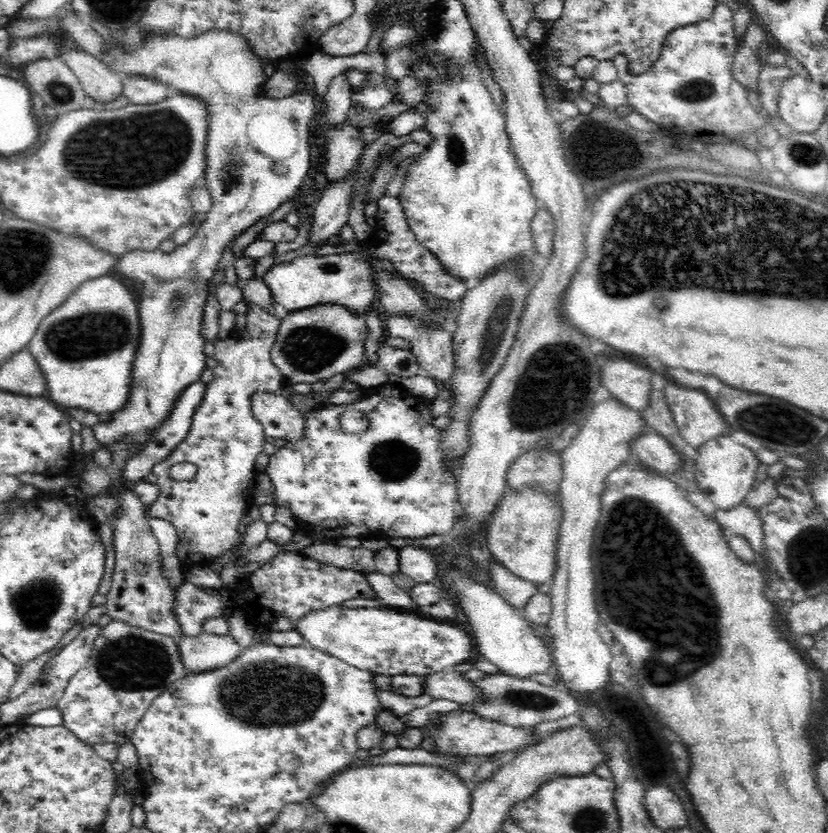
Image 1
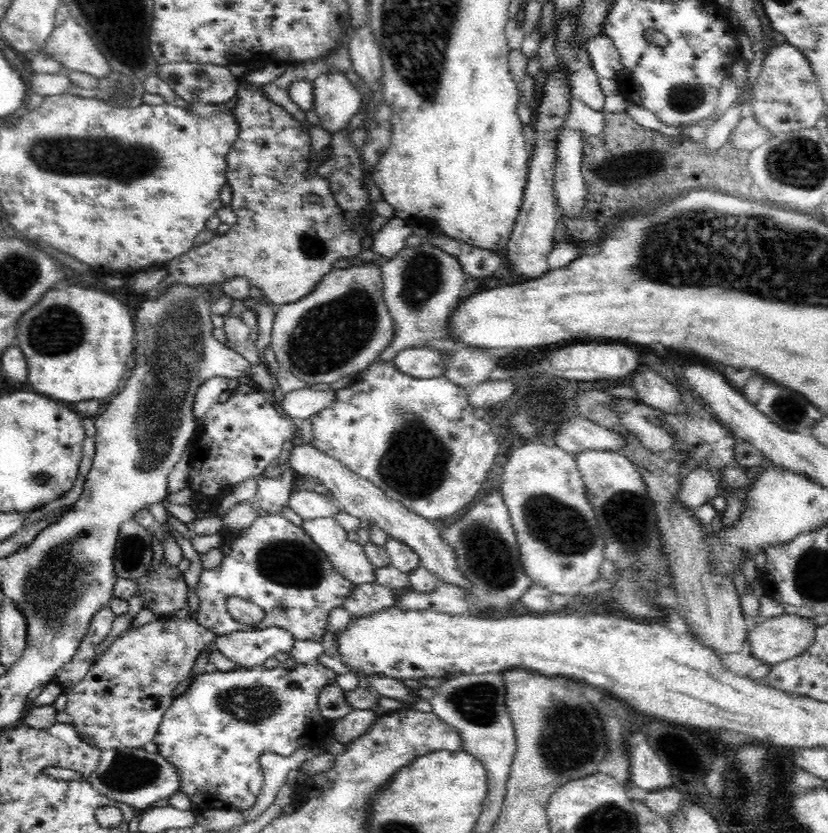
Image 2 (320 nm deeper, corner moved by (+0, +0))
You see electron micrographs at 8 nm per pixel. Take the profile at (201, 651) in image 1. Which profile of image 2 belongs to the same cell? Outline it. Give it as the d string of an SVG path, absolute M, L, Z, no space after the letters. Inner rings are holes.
M278 626L250 631L236 631L220 636L214 642L222 655L238 666L252 668L263 666L264 662L278 652L290 653L296 642L291 632Z

